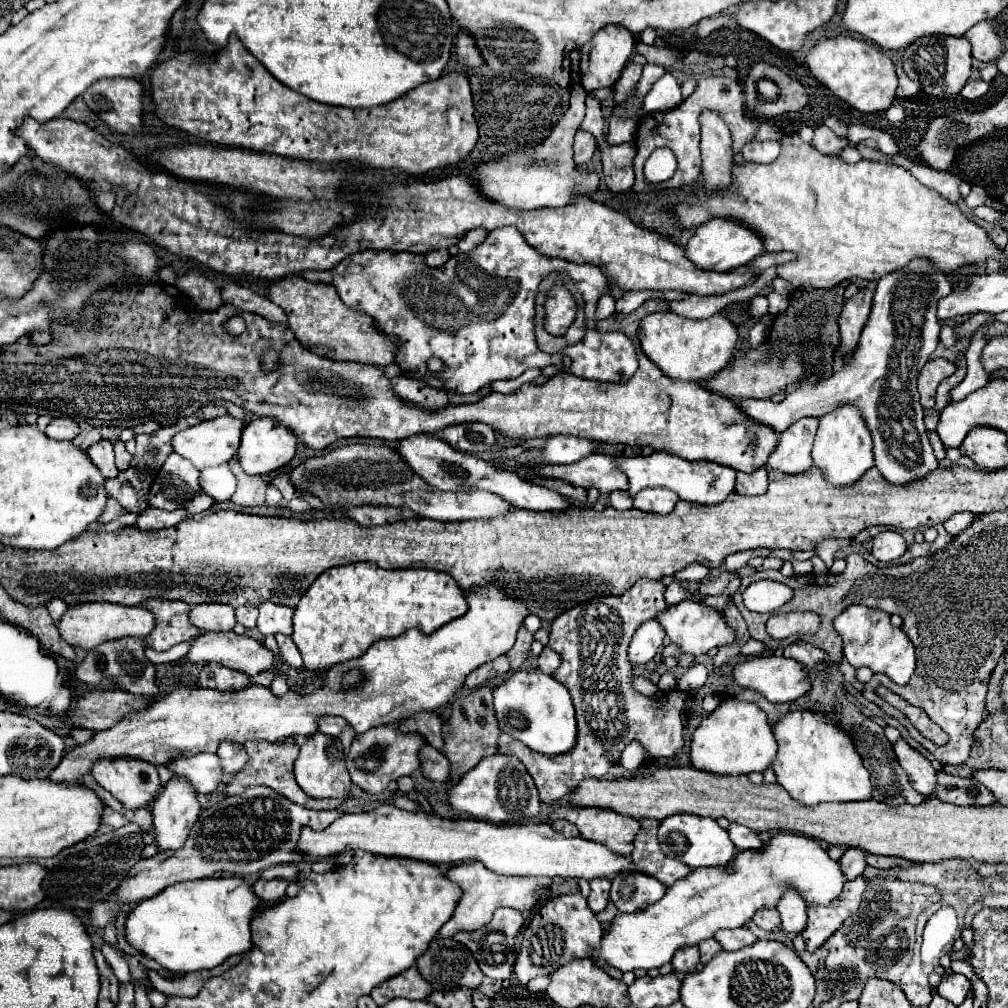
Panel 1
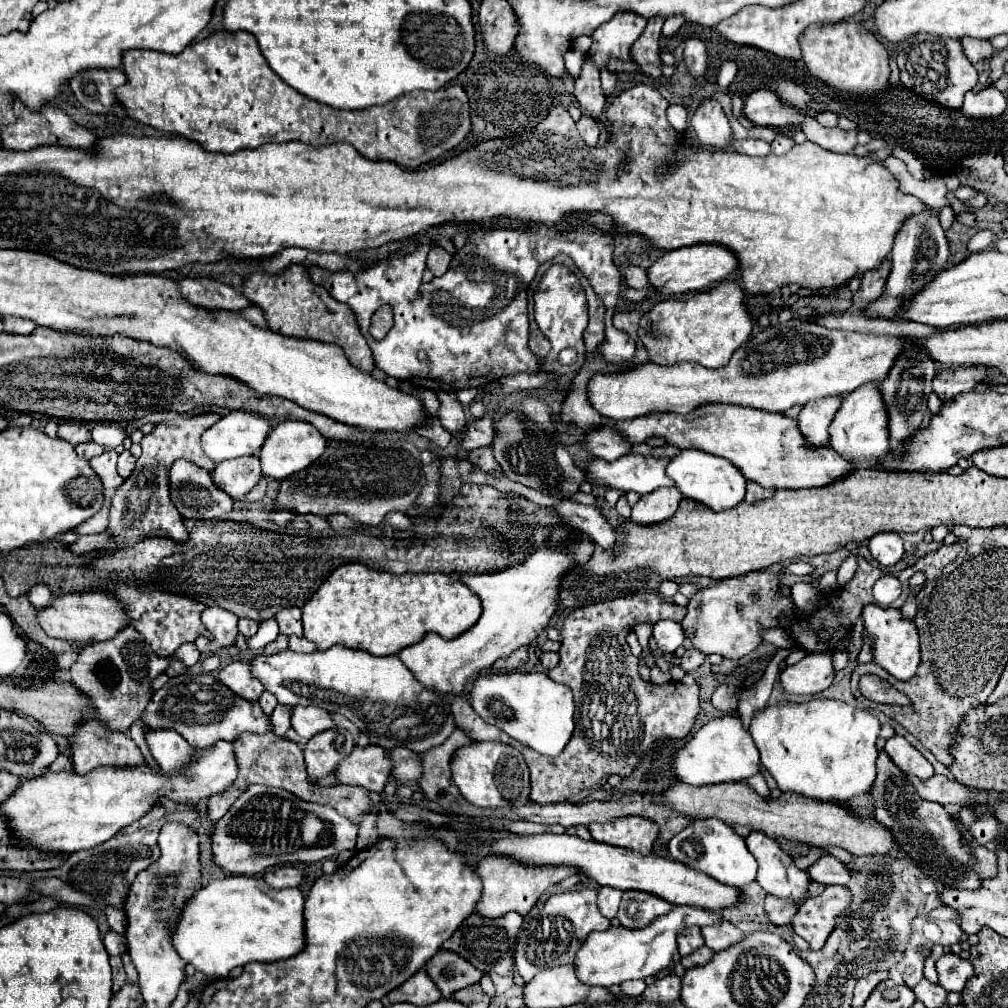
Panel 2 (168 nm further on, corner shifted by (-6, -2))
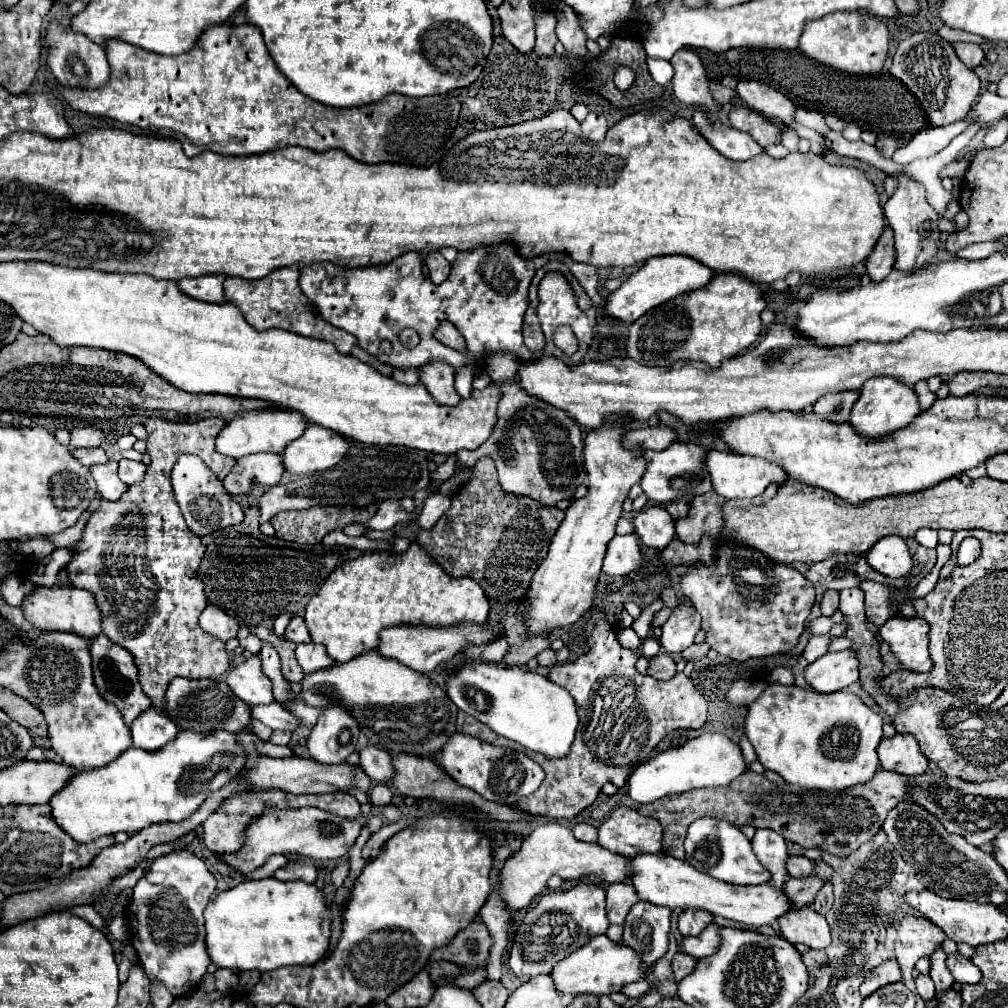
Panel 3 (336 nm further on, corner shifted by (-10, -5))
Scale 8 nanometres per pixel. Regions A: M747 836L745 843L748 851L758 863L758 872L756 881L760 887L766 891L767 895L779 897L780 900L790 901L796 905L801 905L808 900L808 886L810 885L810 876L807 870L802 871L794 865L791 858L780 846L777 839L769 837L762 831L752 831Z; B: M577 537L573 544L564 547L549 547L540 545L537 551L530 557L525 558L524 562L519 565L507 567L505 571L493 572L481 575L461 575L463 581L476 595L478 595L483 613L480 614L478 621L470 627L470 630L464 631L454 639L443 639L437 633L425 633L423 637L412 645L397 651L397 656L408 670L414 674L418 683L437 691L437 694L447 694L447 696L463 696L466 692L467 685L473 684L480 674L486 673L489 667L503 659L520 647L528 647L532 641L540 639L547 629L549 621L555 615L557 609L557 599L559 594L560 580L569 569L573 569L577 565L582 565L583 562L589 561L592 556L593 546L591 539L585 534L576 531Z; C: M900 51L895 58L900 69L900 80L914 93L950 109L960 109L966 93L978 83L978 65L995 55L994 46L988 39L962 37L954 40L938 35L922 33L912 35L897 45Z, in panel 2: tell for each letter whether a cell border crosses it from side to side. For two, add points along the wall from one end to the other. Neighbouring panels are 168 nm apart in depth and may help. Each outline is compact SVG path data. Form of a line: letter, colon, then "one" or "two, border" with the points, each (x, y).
A: one
B: one
C: two, border (960, 40), (959, 43), (965, 56), (976, 66)

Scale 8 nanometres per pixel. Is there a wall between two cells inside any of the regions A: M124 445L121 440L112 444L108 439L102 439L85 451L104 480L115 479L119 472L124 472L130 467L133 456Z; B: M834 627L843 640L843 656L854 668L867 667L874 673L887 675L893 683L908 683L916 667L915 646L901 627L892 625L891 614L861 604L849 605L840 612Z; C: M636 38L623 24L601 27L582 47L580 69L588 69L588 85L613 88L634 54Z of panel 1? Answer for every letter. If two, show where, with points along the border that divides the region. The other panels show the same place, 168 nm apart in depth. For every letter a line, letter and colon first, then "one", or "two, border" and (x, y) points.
A: two, border (113, 444), (114, 463), (118, 472)
B: one
C: one

